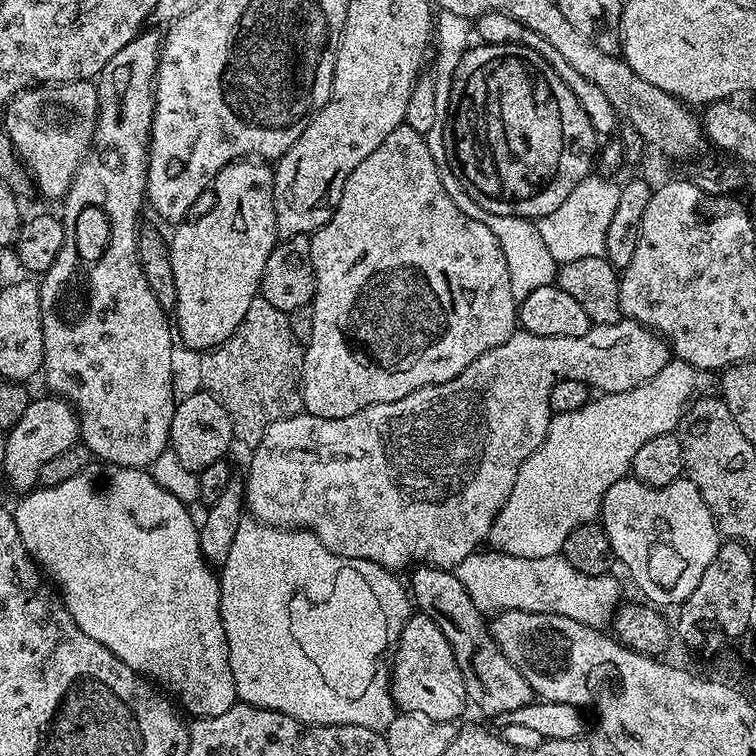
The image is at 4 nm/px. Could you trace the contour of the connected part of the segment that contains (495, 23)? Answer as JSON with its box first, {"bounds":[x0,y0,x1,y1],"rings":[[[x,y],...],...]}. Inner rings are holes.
{"bounds":[474,12,618,138],"rings":[[[485,12],[475,21],[474,32],[477,37],[480,35],[479,39],[485,44],[521,44],[542,54],[542,58],[546,58],[546,62],[550,62],[550,66],[556,71],[558,78],[562,78],[562,82],[566,82],[566,86],[570,86],[570,90],[574,90],[582,110],[586,110],[586,114],[590,118],[590,126],[596,131],[597,137],[608,138],[604,136],[610,135],[612,131],[613,135],[617,131],[618,113],[614,110],[610,98],[606,98],[606,94],[602,94],[602,90],[598,90],[598,86],[594,86],[594,82],[582,78],[582,74],[578,74],[578,70],[574,70],[574,66],[570,66],[570,62],[566,62],[566,58],[562,58],[562,54],[558,54],[558,50],[546,38],[542,38],[542,34],[538,34],[527,28],[522,22],[510,18],[506,12]]]}

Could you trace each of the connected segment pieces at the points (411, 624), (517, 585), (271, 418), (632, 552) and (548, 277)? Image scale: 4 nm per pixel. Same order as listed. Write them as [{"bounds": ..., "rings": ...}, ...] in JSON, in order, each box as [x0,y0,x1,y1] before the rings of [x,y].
[{"bounds":[390,614,469,721],"rings":[[[423,614],[409,615],[400,639],[395,641],[391,656],[390,691],[400,712],[426,714],[426,718],[435,720],[459,721],[464,708],[469,707],[466,686],[462,682],[462,670],[458,670],[458,662],[454,662],[454,650],[450,650],[446,634],[438,630],[430,617]]]},{"bounds":[454,550,621,629],"rings":[[[480,550],[462,560],[454,569],[458,582],[462,583],[471,601],[480,612],[495,614],[506,609],[526,610],[528,613],[561,614],[562,617],[574,619],[592,628],[603,629],[615,617],[616,609],[621,603],[620,586],[611,573],[588,575],[579,572],[561,555],[547,555],[546,558],[519,558],[518,555],[504,553],[486,553]]]},{"bounds":[200,298,304,446],"rings":[[[262,298],[250,302],[250,310],[246,310],[246,318],[218,347],[211,349],[203,357],[200,364],[200,376],[204,379],[203,387],[226,406],[230,414],[232,434],[237,441],[247,446],[255,446],[262,434],[274,422],[285,420],[291,416],[299,416],[304,412],[304,400],[300,397],[300,378],[304,371],[304,348],[294,338],[290,330],[288,313],[270,306]]]},{"bounds":[598,478,722,606],"rings":[[[635,478],[614,482],[614,486],[606,490],[598,520],[608,535],[613,557],[619,563],[620,560],[624,563],[633,582],[644,591],[643,599],[656,606],[679,606],[686,598],[690,598],[690,594],[694,594],[694,586],[702,582],[706,566],[714,562],[722,543],[714,518],[706,502],[702,502],[702,494],[698,494],[698,486],[694,486],[694,482],[687,478],[675,480],[661,488],[650,488]]]},{"bounds":[436,154,558,302],"rings":[[[443,154],[437,157],[436,165],[442,178],[442,186],[446,186],[446,194],[454,198],[454,202],[467,216],[490,226],[490,234],[498,238],[498,246],[502,246],[502,254],[506,254],[506,270],[510,270],[510,290],[517,302],[524,300],[526,294],[538,290],[538,286],[546,286],[555,281],[558,261],[552,257],[550,250],[546,250],[546,242],[542,242],[540,229],[531,219],[523,216],[499,216],[490,214],[490,210],[482,210],[482,206],[478,206],[478,202],[474,202],[474,198],[464,192],[464,187],[458,182],[454,170]]]}]

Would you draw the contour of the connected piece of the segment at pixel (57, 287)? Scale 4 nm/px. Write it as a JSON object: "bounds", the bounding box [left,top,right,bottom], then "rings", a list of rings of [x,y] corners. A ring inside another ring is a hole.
{"bounds":[40,31,178,469],"rings":[[[141,31],[135,36],[100,72],[95,81],[96,93],[99,96],[100,113],[96,119],[96,133],[92,139],[92,148],[80,163],[76,177],[66,197],[68,213],[63,213],[64,241],[62,250],[58,250],[58,258],[54,258],[54,266],[43,273],[40,285],[40,305],[42,306],[42,338],[44,339],[44,367],[42,377],[49,384],[51,391],[62,400],[67,400],[76,409],[80,417],[80,440],[92,451],[97,461],[105,464],[117,464],[123,468],[151,469],[152,463],[163,452],[170,448],[170,426],[174,422],[174,410],[178,403],[178,395],[172,389],[172,340],[174,344],[174,328],[170,323],[169,313],[154,298],[154,290],[146,282],[144,266],[140,263],[140,245],[138,243],[138,227],[136,228],[136,211],[146,204],[146,189],[148,186],[148,139],[152,133],[152,119],[156,105],[156,67],[160,61],[161,33]]]}

